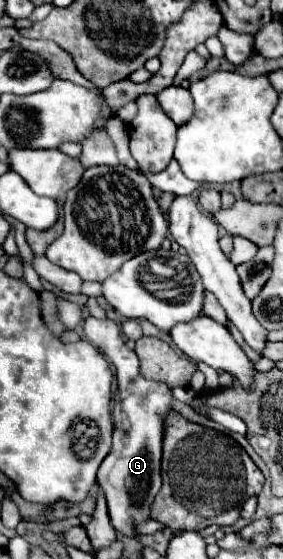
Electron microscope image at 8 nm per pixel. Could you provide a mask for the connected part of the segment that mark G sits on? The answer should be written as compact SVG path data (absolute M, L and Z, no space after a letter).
M85 319L85 333L89 343L93 343L107 359L115 365L117 371L117 391L113 403L113 447L111 453L103 459L97 483L107 499L107 509L111 525L133 537L133 523L149 521L149 507L155 495L161 489L161 453L163 453L163 431L165 419L173 411L173 393L163 381L149 381L139 373L139 361L135 351L127 349L121 329L115 321L109 319Z

